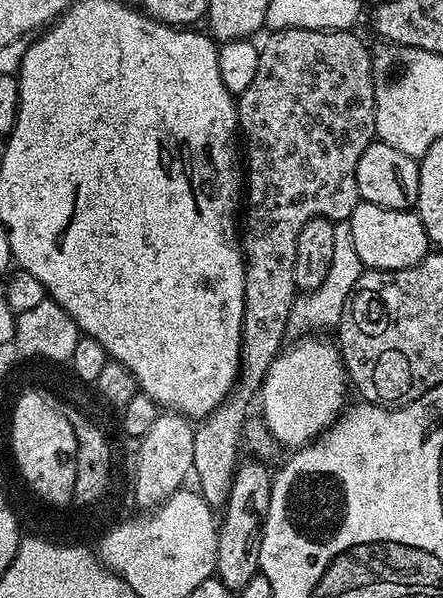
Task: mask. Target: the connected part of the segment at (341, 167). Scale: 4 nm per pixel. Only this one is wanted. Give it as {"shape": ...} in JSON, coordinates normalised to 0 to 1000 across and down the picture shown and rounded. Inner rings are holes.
{"shape":[[[646,47],[643,50],[616,50],[612,55],[603,59],[607,64],[591,70],[587,77],[587,92],[582,94],[582,120],[573,127],[573,135],[564,139],[564,147],[555,147],[555,154],[546,154],[537,159],[537,217],[546,226],[546,244],[555,253],[555,351],[560,344],[560,366],[549,366],[546,371],[546,423],[551,426],[551,520],[546,522],[546,555],[542,557],[542,615],[540,615],[540,629],[533,632],[530,642],[526,642],[519,656],[512,659],[510,669],[501,672],[483,686],[483,689],[474,691],[460,701],[449,704],[449,709],[440,714],[438,722],[438,759],[436,759],[436,791],[442,799],[447,799],[447,823],[458,829],[465,836],[472,848],[481,851],[481,855],[497,856],[510,848],[512,838],[517,834],[517,824],[521,823],[521,809],[524,798],[528,798],[528,789],[537,778],[537,749],[542,751],[542,744],[549,734],[549,721],[551,711],[560,704],[560,686],[564,682],[564,676],[576,666],[585,661],[585,654],[589,647],[596,644],[596,632],[605,625],[607,612],[616,607],[625,592],[632,590],[637,580],[643,577],[641,572],[641,557],[652,557],[655,547],[650,542],[650,530],[659,527],[659,508],[668,503],[673,497],[673,487],[668,483],[668,470],[664,468],[664,441],[668,440],[668,403],[673,401],[673,395],[682,388],[682,381],[693,371],[704,365],[736,365],[743,371],[756,375],[763,371],[772,371],[783,368],[790,360],[799,355],[799,348],[810,341],[813,336],[813,323],[808,321],[808,301],[804,299],[804,289],[808,288],[808,268],[817,263],[817,254],[826,254],[826,247],[842,237],[849,231],[849,145],[853,142],[851,132],[840,132],[840,124],[844,125],[844,90],[835,82],[831,85],[831,77],[819,70],[817,65],[804,59],[804,54],[795,50],[693,50],[691,47]]]}

